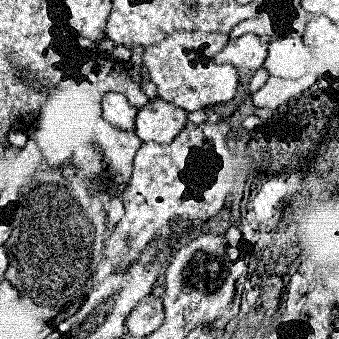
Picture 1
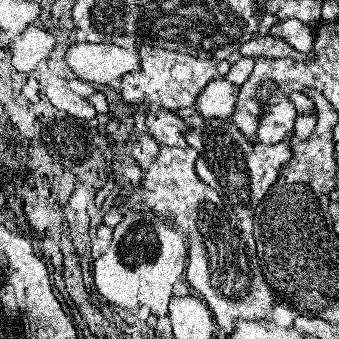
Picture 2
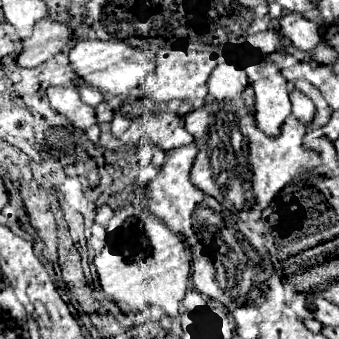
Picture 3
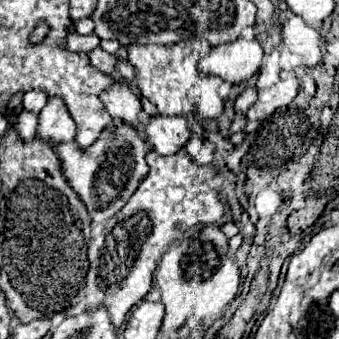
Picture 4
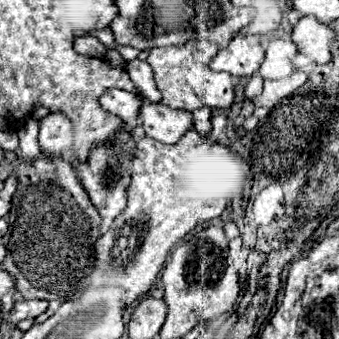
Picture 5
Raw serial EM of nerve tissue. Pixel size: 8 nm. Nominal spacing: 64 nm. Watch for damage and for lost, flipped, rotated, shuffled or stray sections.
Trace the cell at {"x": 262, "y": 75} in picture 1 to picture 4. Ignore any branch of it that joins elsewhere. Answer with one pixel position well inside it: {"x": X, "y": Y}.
{"x": 247, "y": 100}

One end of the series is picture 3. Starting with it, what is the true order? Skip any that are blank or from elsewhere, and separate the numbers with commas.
3, 2, 4, 5, 1

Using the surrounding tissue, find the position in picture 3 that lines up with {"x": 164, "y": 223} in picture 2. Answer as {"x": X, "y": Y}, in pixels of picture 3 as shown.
{"x": 156, "y": 229}

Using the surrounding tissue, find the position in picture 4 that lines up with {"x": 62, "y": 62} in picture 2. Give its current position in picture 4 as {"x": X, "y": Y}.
{"x": 268, "y": 58}

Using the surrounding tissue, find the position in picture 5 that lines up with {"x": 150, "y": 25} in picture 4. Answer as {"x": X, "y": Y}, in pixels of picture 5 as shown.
{"x": 161, "y": 34}

